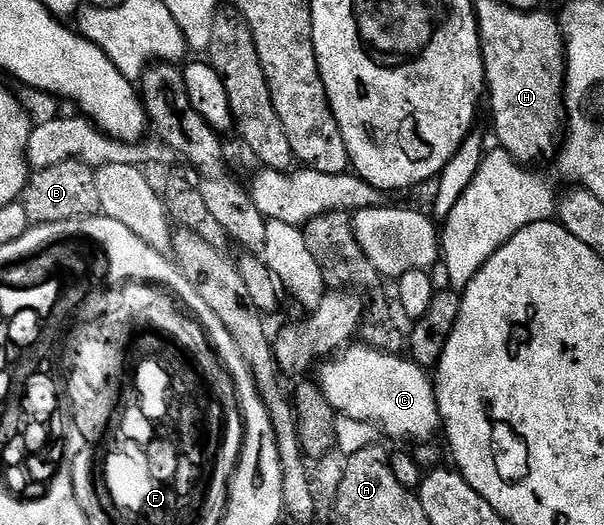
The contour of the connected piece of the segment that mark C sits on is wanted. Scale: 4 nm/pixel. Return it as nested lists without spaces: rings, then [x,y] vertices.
[[[348,345],[343,348],[335,356],[336,360],[332,360],[332,357],[328,357],[324,364],[320,367],[320,388],[318,388],[319,394],[326,397],[326,401],[334,412],[339,413],[341,416],[350,419],[357,419],[360,422],[375,425],[379,430],[384,430],[386,434],[392,439],[420,439],[416,441],[428,441],[432,434],[437,434],[438,428],[441,426],[440,413],[436,408],[436,394],[434,392],[434,383],[430,378],[429,372],[425,368],[421,367],[418,363],[413,363],[411,358],[403,357],[404,359],[399,359],[396,353],[389,353],[387,351],[378,351],[375,347],[369,347],[367,345],[359,345],[360,347],[352,347],[353,345]]]

